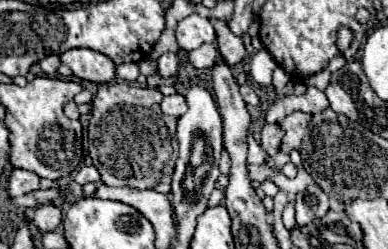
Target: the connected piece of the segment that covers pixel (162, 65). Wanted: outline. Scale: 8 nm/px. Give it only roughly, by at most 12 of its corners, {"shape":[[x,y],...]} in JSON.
{"shape":[[164,53],[158,59],[158,73],[170,77],[178,73],[178,55]]}

